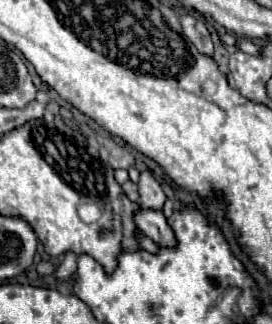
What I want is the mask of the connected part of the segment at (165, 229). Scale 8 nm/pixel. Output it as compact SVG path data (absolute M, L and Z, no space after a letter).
M141 208L135 216L135 224L139 226L139 230L149 236L157 246L163 248L173 248L177 244L175 234L171 230L171 226L167 224L163 212L153 212L153 210L145 210Z

